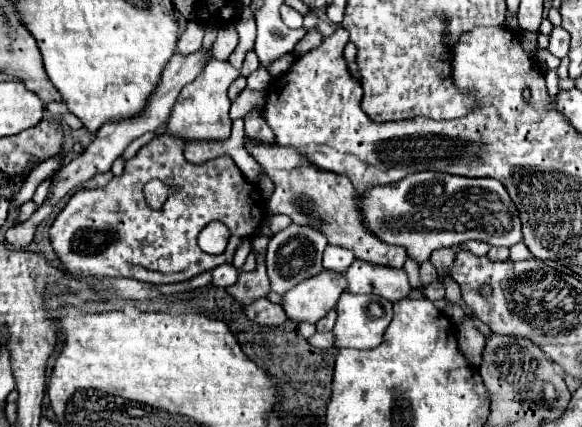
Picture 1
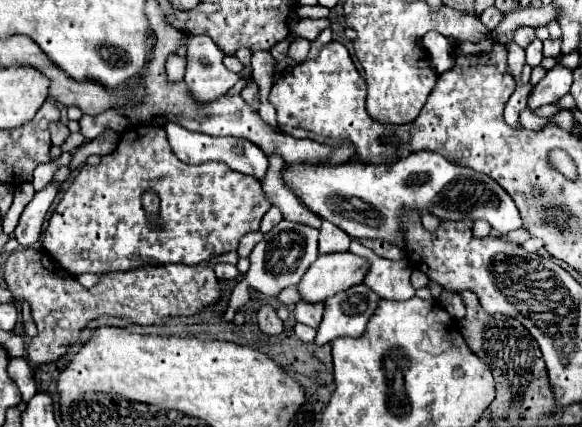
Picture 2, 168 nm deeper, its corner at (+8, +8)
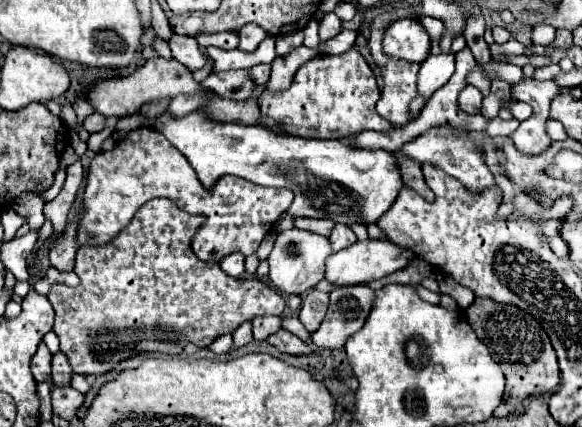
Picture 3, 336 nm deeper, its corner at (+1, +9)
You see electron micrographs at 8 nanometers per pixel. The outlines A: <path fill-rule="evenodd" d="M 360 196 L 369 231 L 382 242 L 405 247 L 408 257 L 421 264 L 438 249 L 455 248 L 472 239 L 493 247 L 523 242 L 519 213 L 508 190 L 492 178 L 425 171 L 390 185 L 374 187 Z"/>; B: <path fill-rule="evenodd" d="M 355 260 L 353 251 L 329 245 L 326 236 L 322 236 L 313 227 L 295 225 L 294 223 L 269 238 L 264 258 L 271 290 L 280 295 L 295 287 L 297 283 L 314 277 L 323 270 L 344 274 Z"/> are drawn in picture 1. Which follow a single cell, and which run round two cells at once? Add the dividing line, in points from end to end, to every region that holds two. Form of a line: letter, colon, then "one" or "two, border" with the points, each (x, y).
A: one
B: two, border (328, 245), (322, 254), (323, 269)

